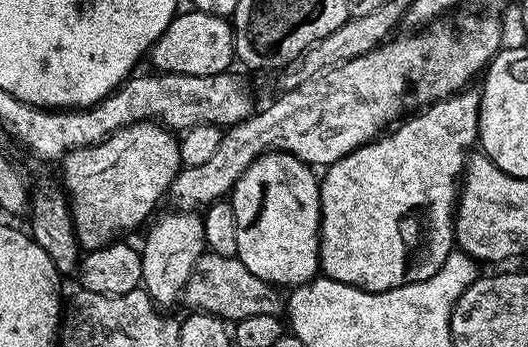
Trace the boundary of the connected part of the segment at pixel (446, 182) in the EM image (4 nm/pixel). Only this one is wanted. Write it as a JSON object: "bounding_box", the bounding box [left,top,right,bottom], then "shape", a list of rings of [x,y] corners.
{"bounding_box":[318,89,480,291],"shape":[[[463,89],[456,95],[450,95],[447,99],[439,99],[437,103],[431,103],[421,108],[420,113],[406,117],[411,117],[411,119],[403,118],[389,133],[383,134],[377,139],[371,139],[370,142],[356,148],[352,153],[340,157],[340,161],[325,168],[318,188],[322,202],[318,266],[325,278],[340,281],[344,285],[359,287],[362,291],[391,291],[416,281],[428,281],[428,277],[432,277],[432,273],[436,273],[444,265],[444,261],[456,247],[454,242],[454,212],[456,200],[460,195],[460,180],[466,169],[466,160],[472,151],[470,146],[475,146],[478,143],[478,100],[480,95],[477,90],[470,90]]]}

